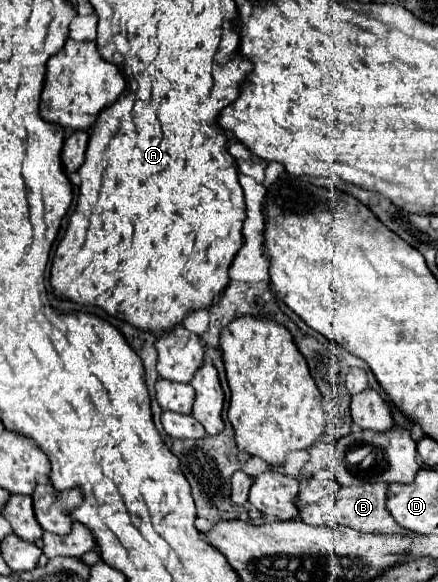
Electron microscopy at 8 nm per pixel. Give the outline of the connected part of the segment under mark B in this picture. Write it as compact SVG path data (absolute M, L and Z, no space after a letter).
M371 483L371 485L351 485L351 487L341 487L337 493L307 505L301 509L301 519L309 525L345 525L351 529L357 529L361 533L385 533L385 535L407 535L407 529L403 529L401 525L397 525L397 521L391 517L391 513L385 507L387 501L387 483Z

